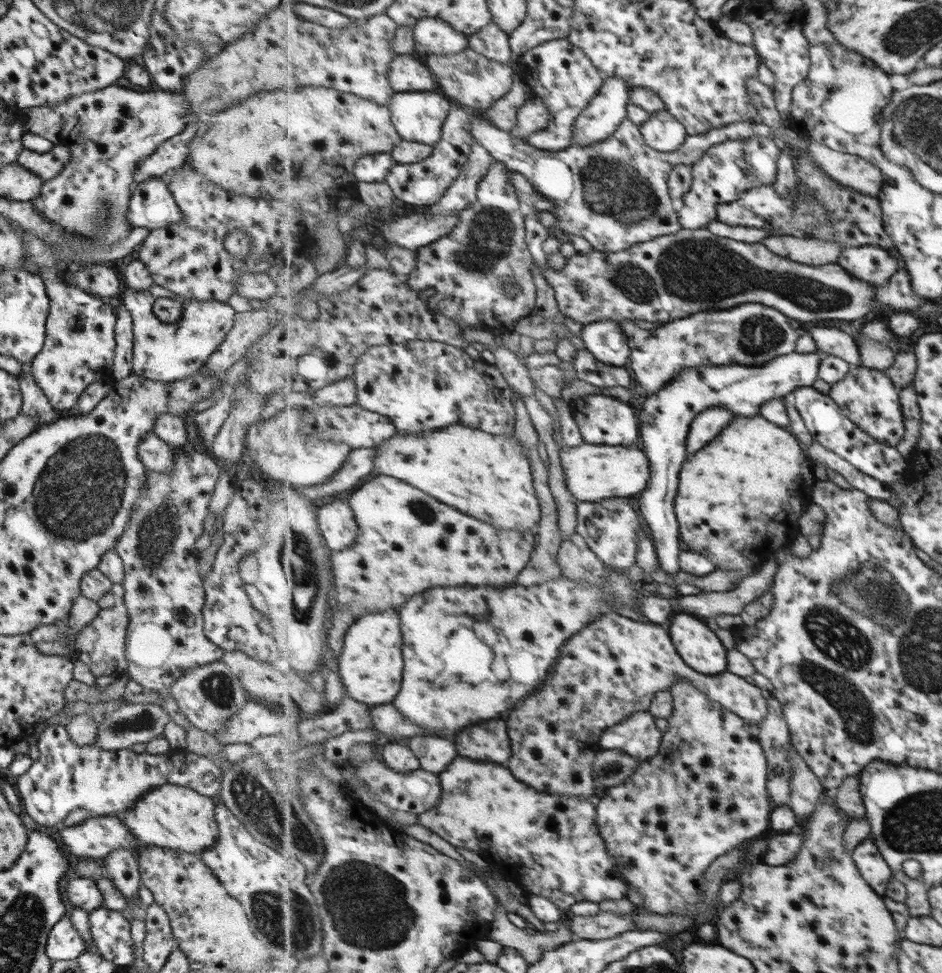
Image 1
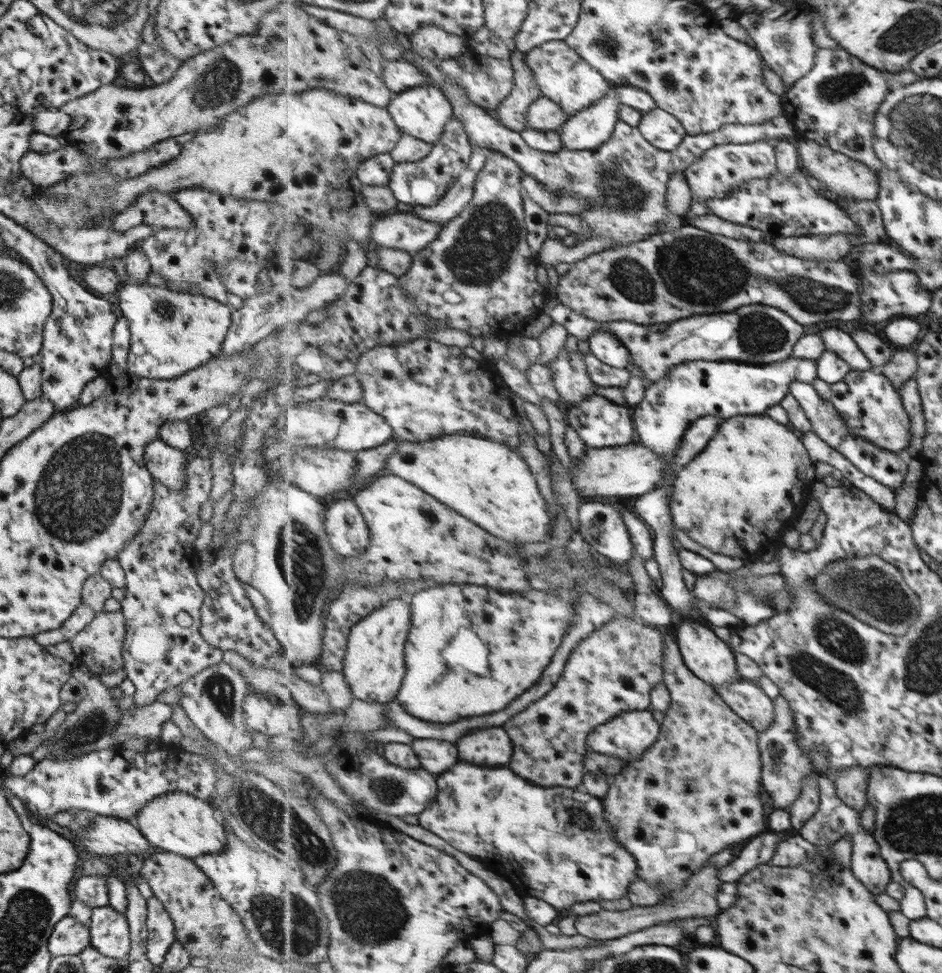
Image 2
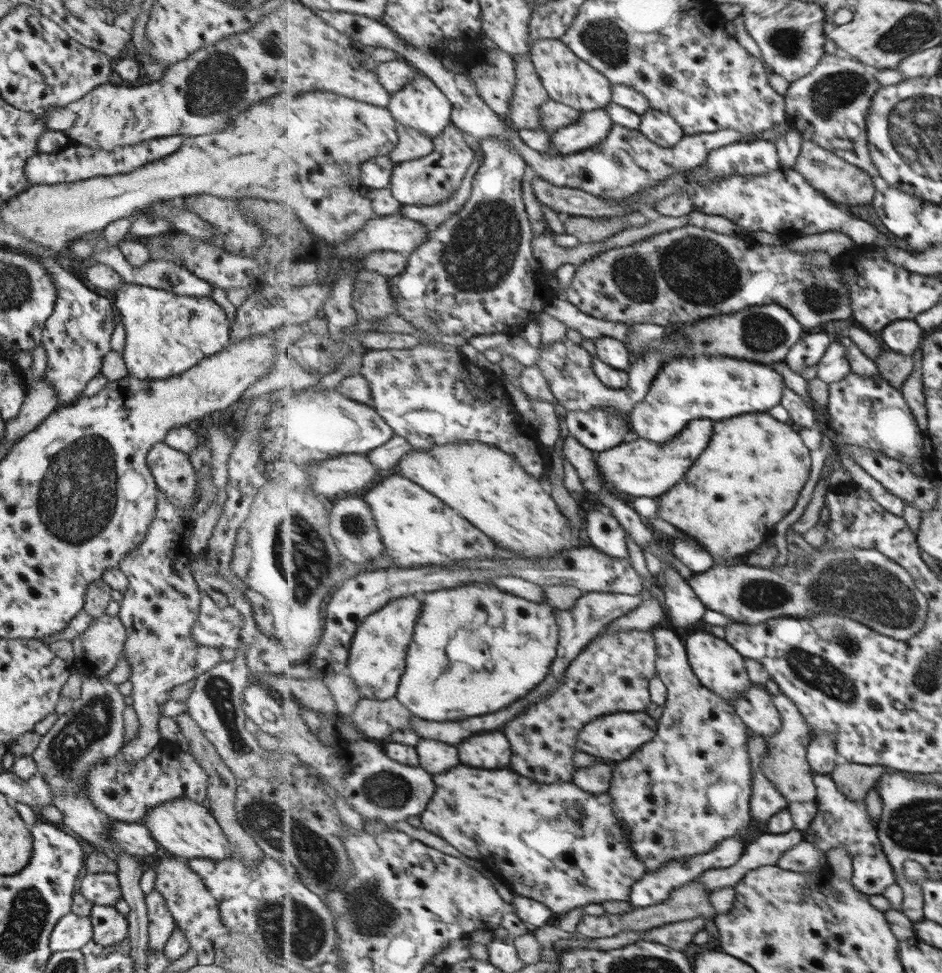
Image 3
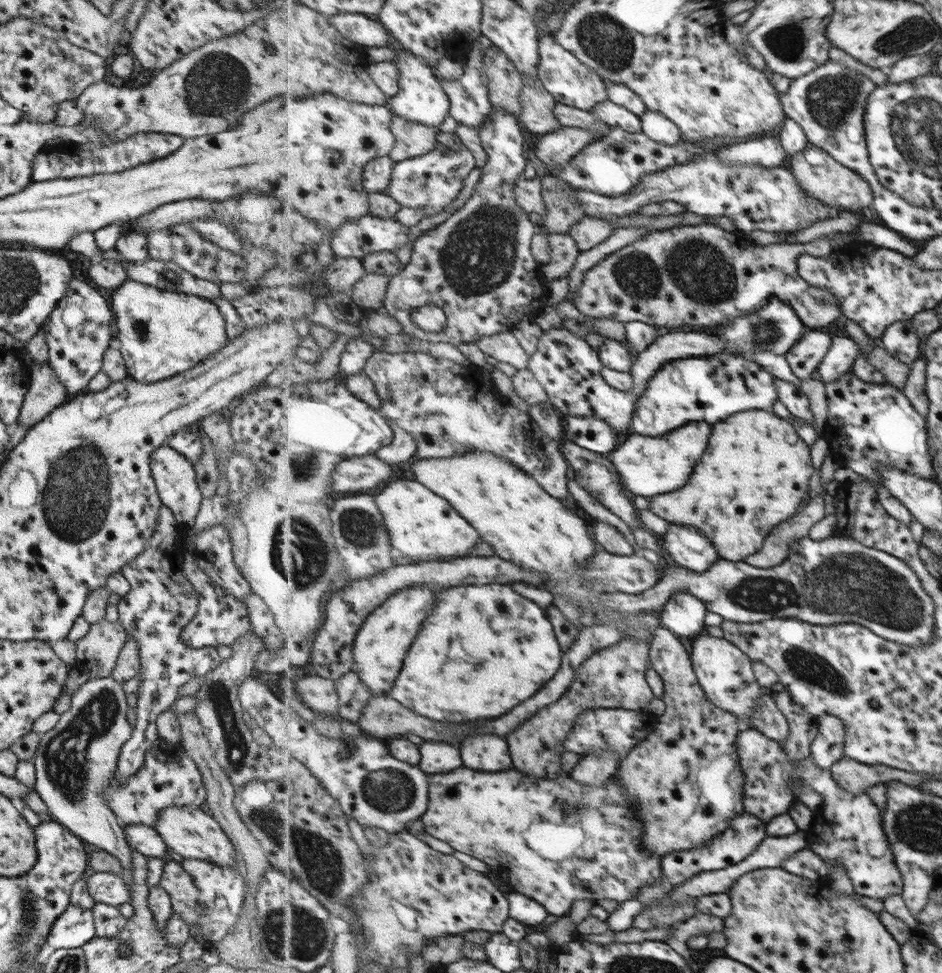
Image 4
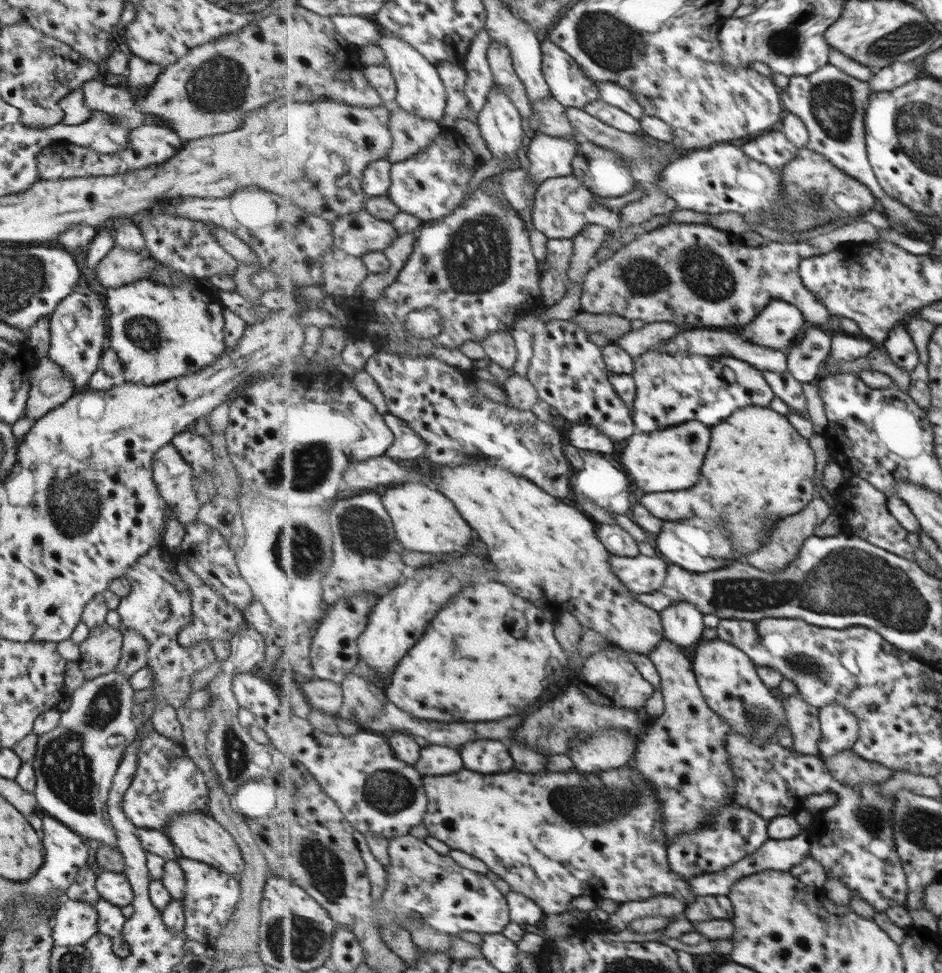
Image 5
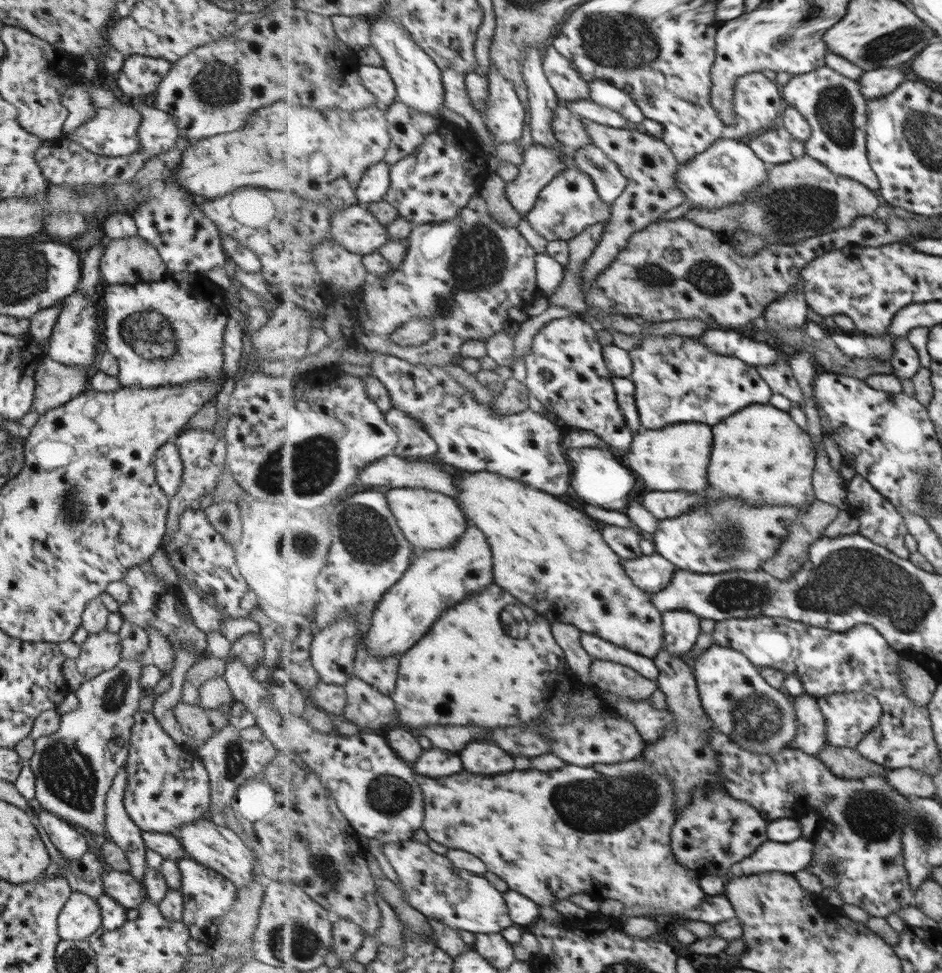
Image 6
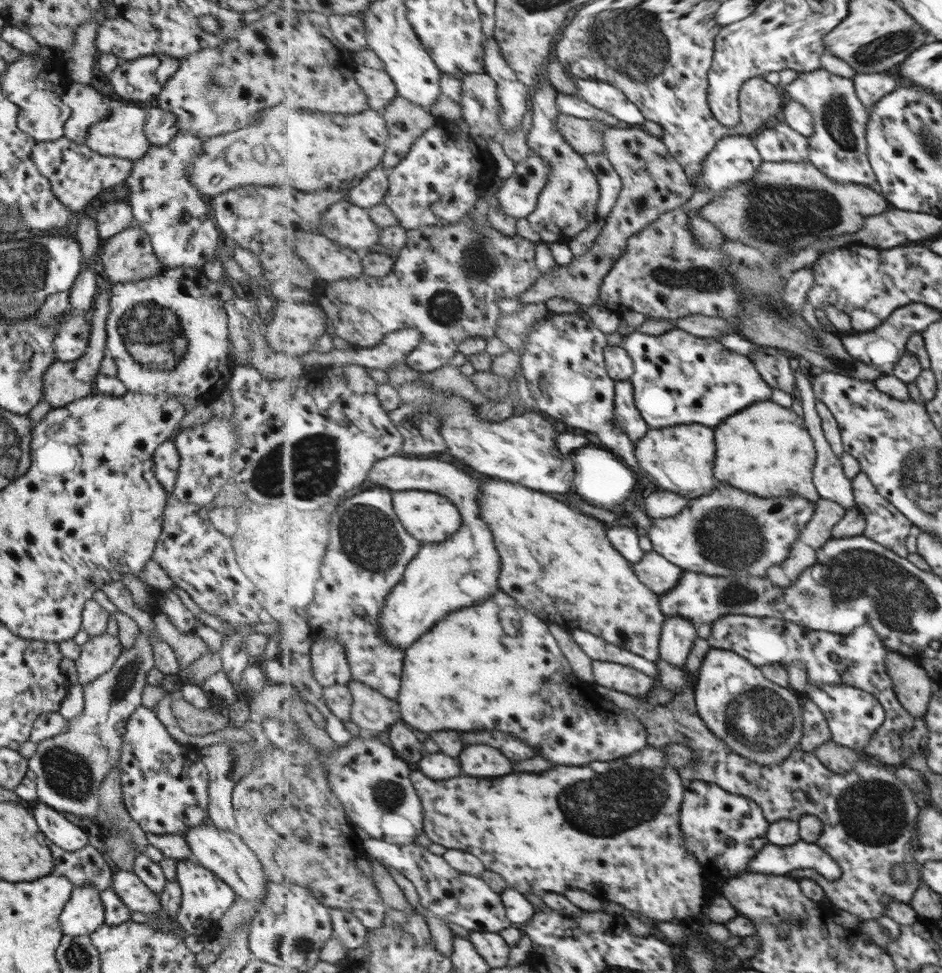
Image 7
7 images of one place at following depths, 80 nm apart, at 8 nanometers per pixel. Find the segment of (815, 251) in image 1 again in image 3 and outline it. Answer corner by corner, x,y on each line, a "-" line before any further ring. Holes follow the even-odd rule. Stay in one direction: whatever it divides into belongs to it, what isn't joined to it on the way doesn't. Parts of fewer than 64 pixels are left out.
829,231
826,233
815,233
804,237
797,237
785,242
791,250
799,252
811,252
811,250
822,250
829,253
833,258
842,256
853,245
854,240
842,232

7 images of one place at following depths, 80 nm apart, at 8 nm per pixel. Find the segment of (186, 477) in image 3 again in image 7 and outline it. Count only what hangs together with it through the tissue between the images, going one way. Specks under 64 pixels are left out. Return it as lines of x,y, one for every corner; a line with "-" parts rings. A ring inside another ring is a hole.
171,439
159,443
152,454
154,477
165,492
172,492
179,468
178,452

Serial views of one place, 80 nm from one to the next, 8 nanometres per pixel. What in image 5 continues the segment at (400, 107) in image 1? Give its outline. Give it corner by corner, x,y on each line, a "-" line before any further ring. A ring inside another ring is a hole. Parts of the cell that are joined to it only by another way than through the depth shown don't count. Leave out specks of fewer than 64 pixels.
383,26
382,35
378,45
385,51
386,63
393,70
398,93
396,102
398,106
407,110
408,113
418,117
439,122
445,116
445,110
449,102
449,94
446,85
442,81
438,65
432,63
424,54
421,54
413,45
405,42
402,38

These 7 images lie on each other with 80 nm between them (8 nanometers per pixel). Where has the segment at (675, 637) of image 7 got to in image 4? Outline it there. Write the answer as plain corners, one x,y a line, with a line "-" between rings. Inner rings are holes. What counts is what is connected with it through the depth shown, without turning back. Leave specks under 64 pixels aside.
678,592
659,613
662,628
668,628
680,639
697,639
706,629
707,606
690,592

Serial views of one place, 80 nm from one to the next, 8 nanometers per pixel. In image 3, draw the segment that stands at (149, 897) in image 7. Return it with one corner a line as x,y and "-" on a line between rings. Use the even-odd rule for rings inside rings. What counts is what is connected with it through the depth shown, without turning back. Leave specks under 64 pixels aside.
87,873
79,884
80,895
92,906
112,906
122,898
121,889
115,873

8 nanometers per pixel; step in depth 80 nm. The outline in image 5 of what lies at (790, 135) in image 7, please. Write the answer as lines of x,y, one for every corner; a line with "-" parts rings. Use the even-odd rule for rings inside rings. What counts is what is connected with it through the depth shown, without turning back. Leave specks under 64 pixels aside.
771,131
766,136
756,136
741,148
751,158
774,169
782,169
800,151
800,148
795,146
782,131

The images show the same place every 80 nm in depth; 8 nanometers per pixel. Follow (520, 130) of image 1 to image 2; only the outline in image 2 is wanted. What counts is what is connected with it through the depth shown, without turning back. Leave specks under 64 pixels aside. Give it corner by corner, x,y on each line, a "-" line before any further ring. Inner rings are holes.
543,96
530,106
527,129
560,132
568,119
568,112
560,104

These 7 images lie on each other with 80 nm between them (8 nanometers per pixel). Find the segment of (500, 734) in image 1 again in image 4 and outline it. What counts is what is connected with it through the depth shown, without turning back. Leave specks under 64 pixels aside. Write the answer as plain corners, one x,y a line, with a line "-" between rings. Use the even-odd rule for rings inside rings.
496,734
485,736
471,736
465,738
461,744
463,762
467,768
473,770
487,770
487,772
501,772
513,768
514,760
510,751
507,737
501,738

